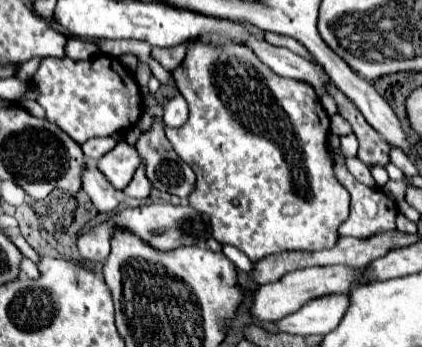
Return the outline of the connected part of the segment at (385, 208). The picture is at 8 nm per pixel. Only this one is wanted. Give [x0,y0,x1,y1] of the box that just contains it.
[329,136,397,240]

